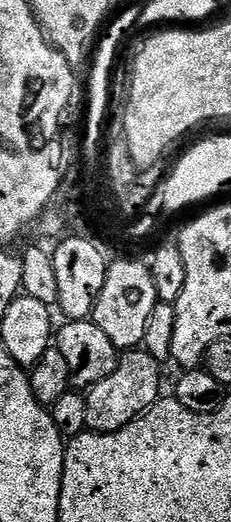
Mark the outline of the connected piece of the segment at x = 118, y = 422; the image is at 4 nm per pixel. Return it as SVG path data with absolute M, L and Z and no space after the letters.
M143 351L125 352L121 356L120 362L114 367L114 371L110 375L106 375L106 379L102 379L102 383L98 383L93 389L87 390L86 423L88 429L94 433L113 433L122 427L126 427L132 421L138 420L146 410L151 409L157 401L161 400L160 369L162 369L161 362L155 361L149 353Z

